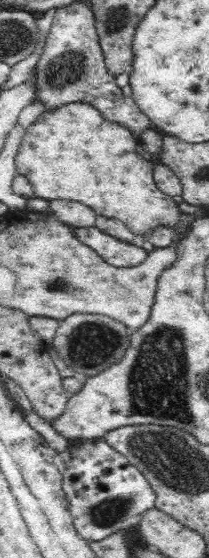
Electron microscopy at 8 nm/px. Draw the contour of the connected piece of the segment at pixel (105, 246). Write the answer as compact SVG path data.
M79 227L75 236L83 244L94 249L107 263L117 268L131 268L142 264L148 256L148 251L142 248L140 242L129 243L102 232L98 227Z

